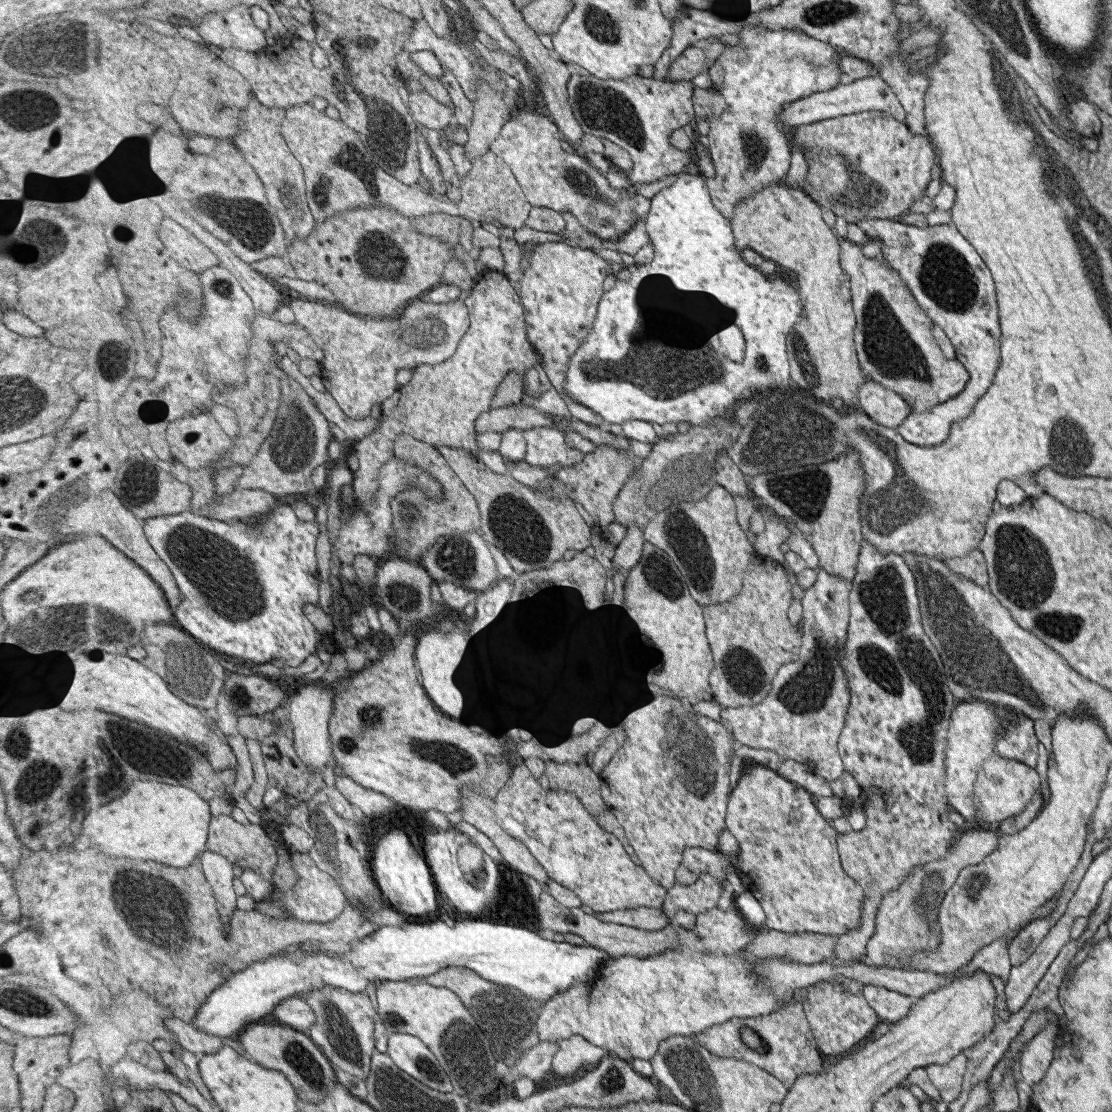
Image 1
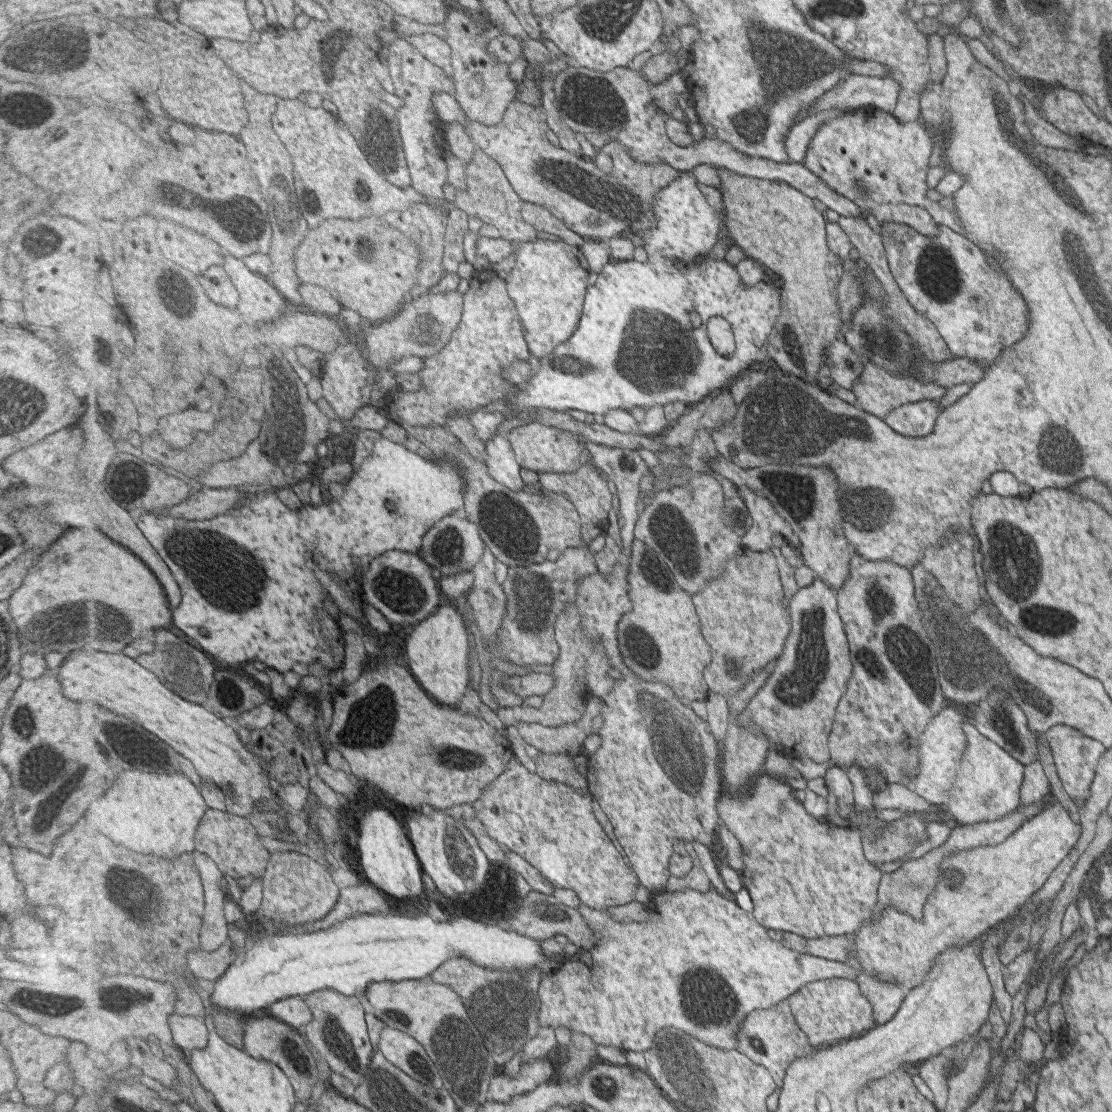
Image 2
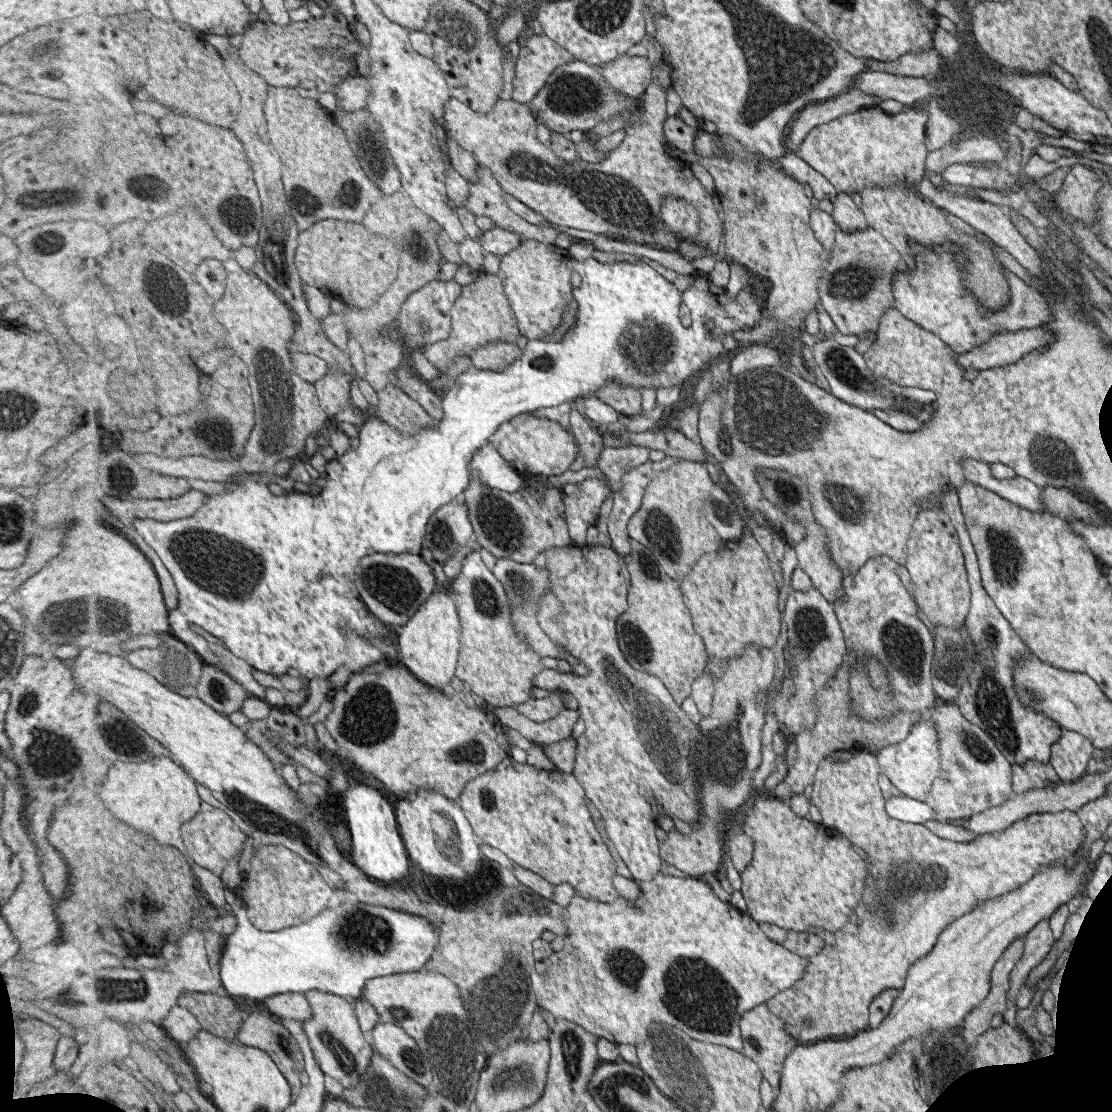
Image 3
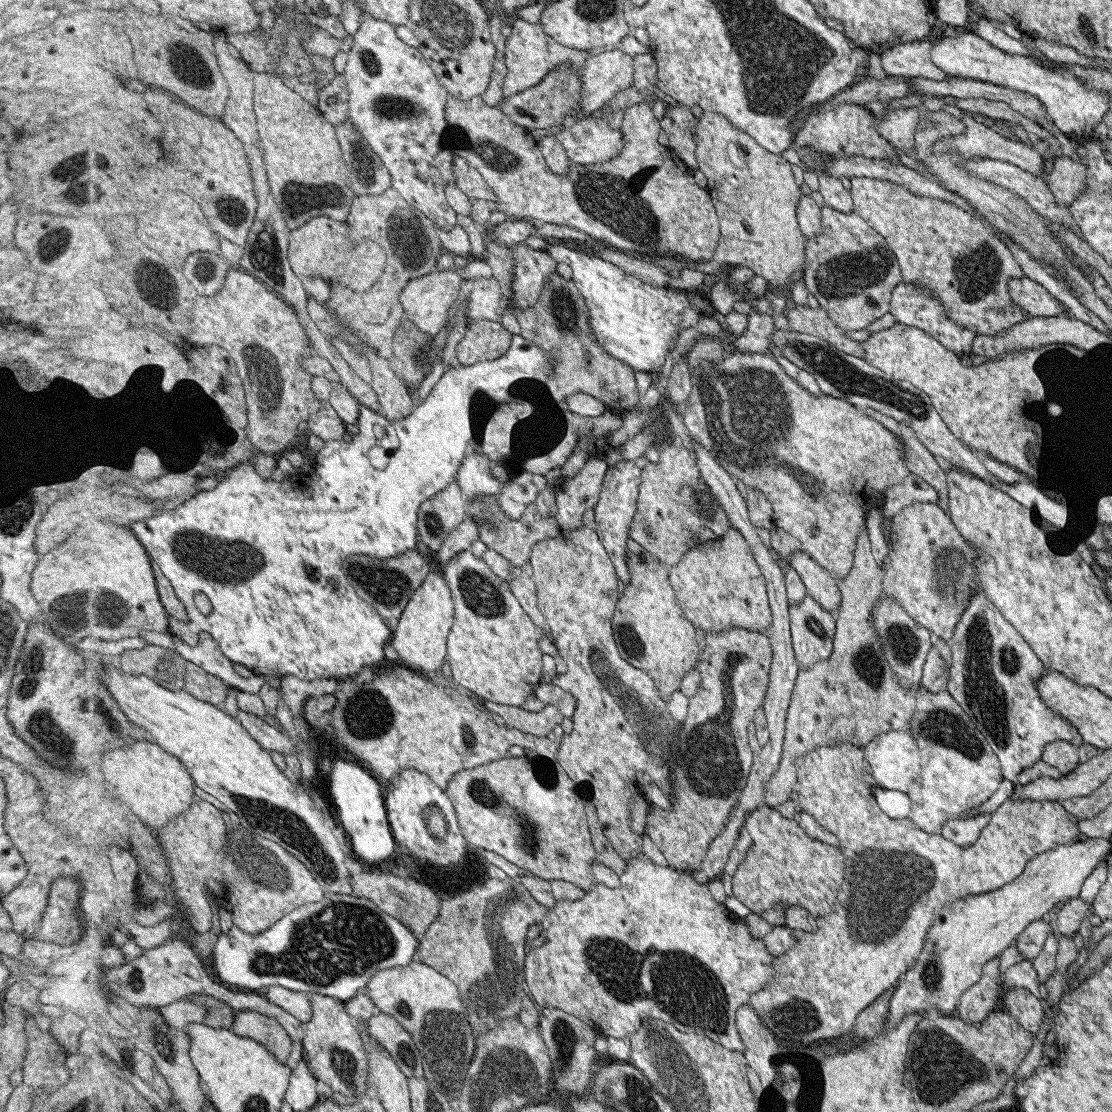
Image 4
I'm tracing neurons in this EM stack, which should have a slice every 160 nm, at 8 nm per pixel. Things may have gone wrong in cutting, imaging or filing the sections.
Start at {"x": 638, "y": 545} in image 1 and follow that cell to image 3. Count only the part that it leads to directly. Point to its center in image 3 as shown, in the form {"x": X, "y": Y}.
{"x": 616, "y": 462}

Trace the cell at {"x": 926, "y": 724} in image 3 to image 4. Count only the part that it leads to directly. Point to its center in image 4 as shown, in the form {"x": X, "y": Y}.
{"x": 895, "y": 762}

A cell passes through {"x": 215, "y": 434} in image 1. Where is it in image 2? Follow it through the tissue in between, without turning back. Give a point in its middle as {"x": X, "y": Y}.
{"x": 180, "y": 429}

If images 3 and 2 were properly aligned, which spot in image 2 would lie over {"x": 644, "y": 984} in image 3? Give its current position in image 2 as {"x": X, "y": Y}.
{"x": 644, "y": 984}

